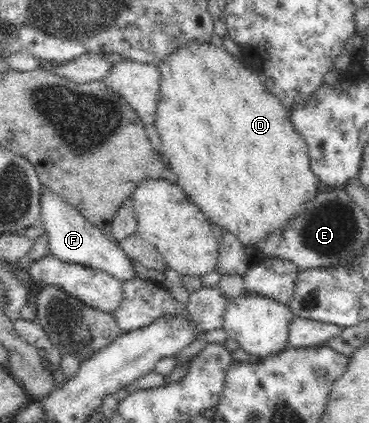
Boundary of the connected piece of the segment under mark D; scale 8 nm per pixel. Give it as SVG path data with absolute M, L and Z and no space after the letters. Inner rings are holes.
M189 41L177 50L175 54L157 66L161 81L159 81L159 101L157 101L154 125L162 141L161 154L166 158L167 164L176 176L176 184L183 188L194 204L200 207L208 221L233 233L243 245L253 247L255 243L263 241L271 233L283 231L295 217L303 213L303 205L311 201L315 193L319 191L320 181L311 169L307 142L300 133L295 131L289 117L289 110L267 89L260 73L248 66L243 59L233 57L225 48L219 48L210 43L201 44L198 41Z

